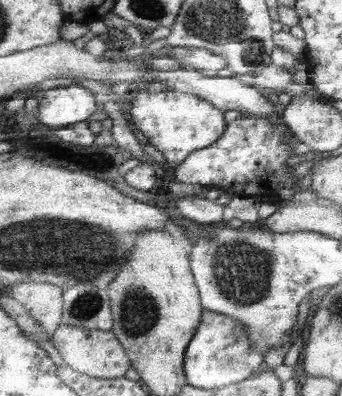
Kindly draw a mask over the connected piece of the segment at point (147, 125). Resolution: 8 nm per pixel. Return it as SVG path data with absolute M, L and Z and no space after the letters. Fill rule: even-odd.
M172 88L159 93L136 91L131 103L126 107L131 124L141 131L150 145L162 152L167 165L172 168L178 168L192 153L219 142L227 130L224 110L196 94L179 92Z

